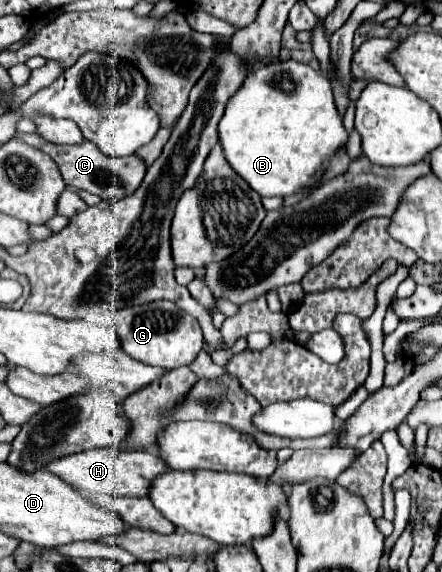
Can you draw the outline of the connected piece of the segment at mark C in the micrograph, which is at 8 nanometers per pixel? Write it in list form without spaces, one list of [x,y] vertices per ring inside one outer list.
[[[18,135],[18,137],[26,139],[26,143],[30,143],[32,147],[38,147],[40,151],[52,155],[52,159],[60,167],[60,173],[62,173],[66,185],[86,189],[94,195],[100,195],[102,199],[108,199],[108,201],[118,201],[126,195],[132,195],[140,187],[140,183],[146,175],[146,163],[138,155],[126,155],[126,157],[116,159],[116,157],[104,155],[90,141],[84,141],[80,145],[54,145],[54,143],[44,141],[40,135]]]

